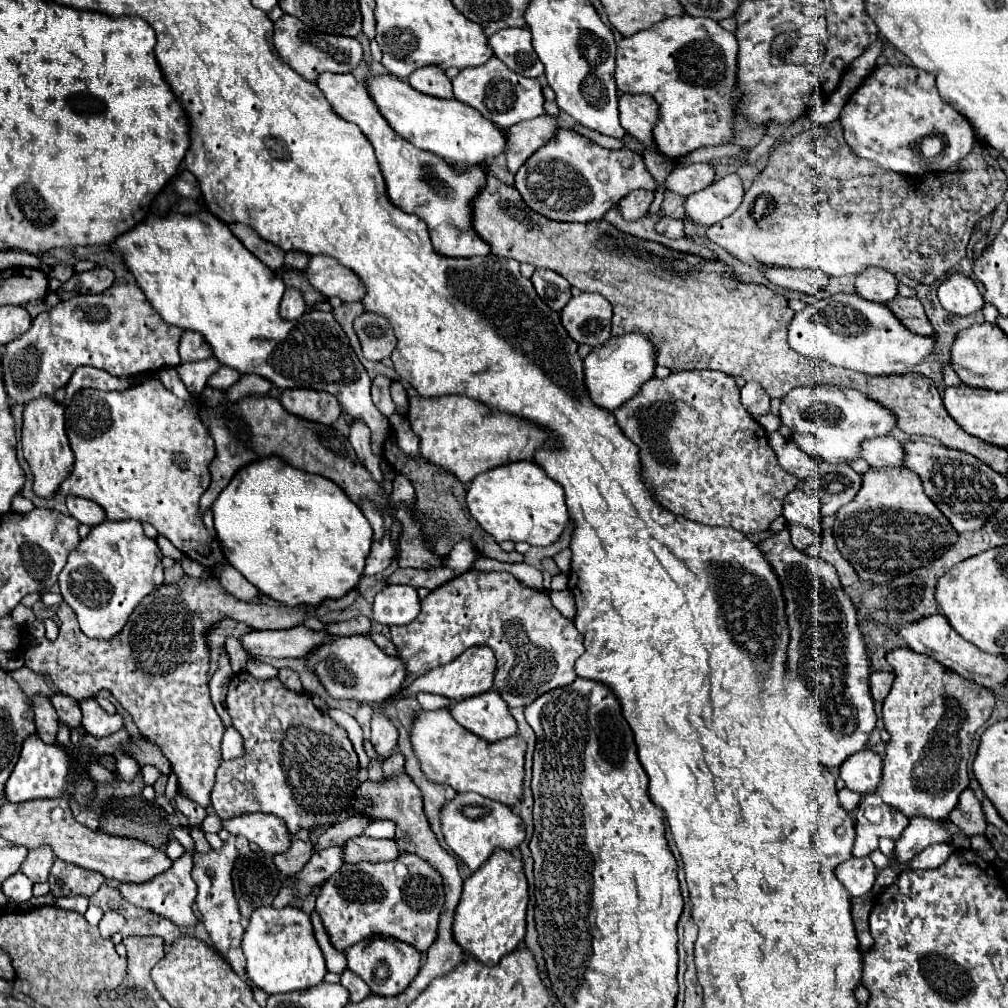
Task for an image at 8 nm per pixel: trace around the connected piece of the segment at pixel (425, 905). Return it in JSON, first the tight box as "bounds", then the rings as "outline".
{"bounds":[315,853,445,953],"outline":[[[401,853],[393,861],[345,863],[321,885],[315,911],[321,917],[331,945],[339,951],[345,951],[371,935],[381,935],[403,941],[419,953],[427,953],[437,939],[443,903],[445,889],[441,873],[415,853]]]}

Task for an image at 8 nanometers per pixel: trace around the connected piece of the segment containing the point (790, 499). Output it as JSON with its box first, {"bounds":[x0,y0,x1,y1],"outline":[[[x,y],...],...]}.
{"bounds":[783,489,823,535],"outline":[[[795,489],[785,497],[785,507],[783,507],[783,517],[787,519],[789,525],[803,525],[817,535],[823,533],[823,513],[821,505],[815,497],[807,495],[801,489]]]}

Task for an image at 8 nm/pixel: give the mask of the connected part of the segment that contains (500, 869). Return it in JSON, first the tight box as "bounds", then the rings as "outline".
{"bounds":[453,851,529,965],"outline":[[[495,851],[481,869],[463,881],[463,897],[455,911],[453,935],[467,955],[475,955],[485,965],[497,965],[503,955],[517,949],[525,937],[525,915],[529,887],[523,861],[511,851]]]}

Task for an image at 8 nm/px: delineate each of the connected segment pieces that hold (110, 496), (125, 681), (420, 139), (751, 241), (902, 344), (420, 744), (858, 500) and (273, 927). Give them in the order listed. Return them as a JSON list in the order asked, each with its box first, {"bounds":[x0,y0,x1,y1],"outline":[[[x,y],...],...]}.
[{"bounds":[61,379,227,577],"outline":[[[151,379],[127,391],[95,391],[83,389],[75,393],[67,407],[67,437],[75,453],[75,469],[61,485],[61,495],[75,495],[99,503],[109,521],[147,521],[157,533],[165,535],[183,555],[201,563],[213,577],[219,577],[227,559],[215,537],[215,531],[203,525],[199,513],[199,497],[211,483],[209,463],[215,457],[213,439],[199,417],[201,399],[189,401],[175,397],[161,381]]]},{"bounds":[25,575,357,807],"outline":[[[183,575],[173,585],[159,585],[153,589],[129,615],[129,621],[117,633],[113,639],[91,639],[87,637],[77,623],[77,617],[73,609],[67,603],[61,603],[57,609],[59,619],[59,637],[57,641],[47,641],[46,637],[38,638],[31,649],[25,651],[25,665],[33,669],[35,673],[41,673],[49,677],[55,685],[55,689],[63,695],[69,695],[77,701],[95,697],[101,689],[109,689],[113,697],[125,707],[125,711],[133,717],[135,725],[139,727],[141,735],[145,735],[149,741],[157,743],[163,751],[163,755],[173,763],[173,771],[179,779],[179,787],[185,795],[189,795],[193,801],[197,801],[201,807],[209,805],[209,793],[213,789],[213,777],[217,771],[217,765],[221,763],[221,737],[223,737],[223,723],[211,703],[209,697],[209,645],[207,645],[207,633],[217,629],[223,619],[235,619],[249,623],[253,629],[289,629],[293,625],[299,625],[307,615],[319,617],[327,611],[339,611],[349,607],[357,597],[357,591],[351,591],[345,595],[345,599],[337,601],[325,601],[321,609],[301,609],[301,607],[273,607],[269,603],[249,603],[235,599],[231,593],[227,593],[221,583],[213,577],[197,579],[191,575]]]},{"bounds":[365,75,505,167],"outline":[[[371,75],[365,81],[365,89],[395,133],[415,147],[443,157],[451,165],[473,167],[479,163],[493,163],[505,149],[503,131],[481,117],[477,109],[467,107],[457,99],[433,99],[431,95],[415,91],[405,79],[395,75]]]},{"bounds":[707,121,1007,285],"outline":[[[833,121],[825,127],[813,127],[809,131],[803,131],[799,135],[795,135],[791,141],[785,141],[781,143],[777,149],[773,149],[769,153],[769,163],[767,167],[755,177],[753,185],[745,191],[745,197],[741,201],[741,205],[729,215],[725,217],[723,221],[711,225],[707,229],[707,239],[713,241],[715,245],[723,247],[729,255],[733,255],[735,259],[739,259],[741,263],[745,265],[751,265],[751,267],[787,267],[787,269],[817,269],[825,275],[833,275],[833,277],[839,277],[839,275],[857,275],[857,269],[863,269],[865,265],[875,265],[875,267],[881,267],[881,269],[887,269],[891,271],[893,275],[905,275],[909,279],[915,279],[917,283],[921,285],[933,285],[937,281],[943,281],[951,269],[955,265],[959,265],[959,261],[965,257],[965,247],[969,243],[969,237],[971,237],[971,231],[975,227],[977,221],[981,221],[985,215],[991,215],[993,209],[1001,203],[1005,191],[1007,191],[1007,177],[1005,173],[1001,171],[997,159],[993,159],[987,149],[977,143],[975,149],[973,149],[973,155],[971,157],[977,157],[975,153],[979,153],[981,159],[977,159],[977,163],[971,165],[971,169],[961,169],[957,173],[933,173],[933,175],[923,175],[921,179],[905,179],[889,169],[883,169],[879,165],[875,165],[873,161],[865,161],[861,157],[857,157],[851,147],[847,145],[845,137],[843,137],[843,127],[841,127],[841,121]]]},{"bounds":[787,293,933,375],"outline":[[[837,293],[827,299],[817,299],[795,313],[787,327],[787,341],[789,347],[801,355],[867,375],[903,375],[933,351],[931,337],[909,333],[885,305],[869,303],[855,293]]]},{"bounds":[411,709,527,807],"outline":[[[439,709],[439,711],[423,711],[415,719],[411,741],[415,755],[419,757],[421,769],[429,781],[451,785],[455,791],[475,791],[507,807],[513,807],[517,801],[523,799],[523,779],[525,779],[523,765],[525,765],[527,741],[519,733],[489,743],[457,725],[449,709]]]},{"bounds":[833,467,957,581],"outline":[[[905,467],[869,469],[857,497],[837,511],[833,525],[835,543],[841,555],[855,567],[863,581],[891,581],[897,573],[927,565],[957,541],[957,531],[943,513],[925,497],[921,479]]]},{"bounds":[241,905,327,995],"outline":[[[271,905],[255,909],[245,929],[241,949],[247,961],[245,971],[249,981],[257,989],[263,989],[267,995],[309,989],[321,983],[327,973],[323,953],[313,937],[309,915],[291,905],[283,909],[275,909]]]}]

